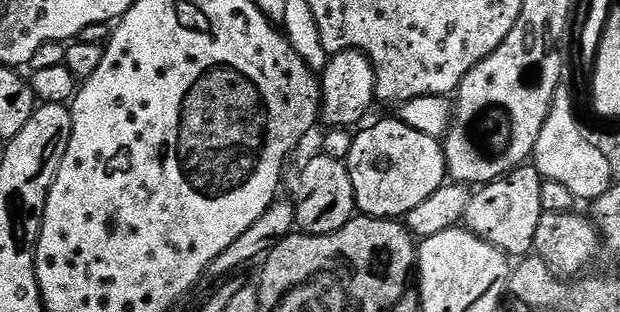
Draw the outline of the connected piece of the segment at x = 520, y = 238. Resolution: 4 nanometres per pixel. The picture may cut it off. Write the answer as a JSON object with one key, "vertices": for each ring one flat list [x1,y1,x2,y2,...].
{"vertices":[[524,166,491,184,482,185,472,195,462,223,474,236,480,236,508,257,526,257,534,249,537,226,545,214,541,206,543,182,538,170,533,166]]}

